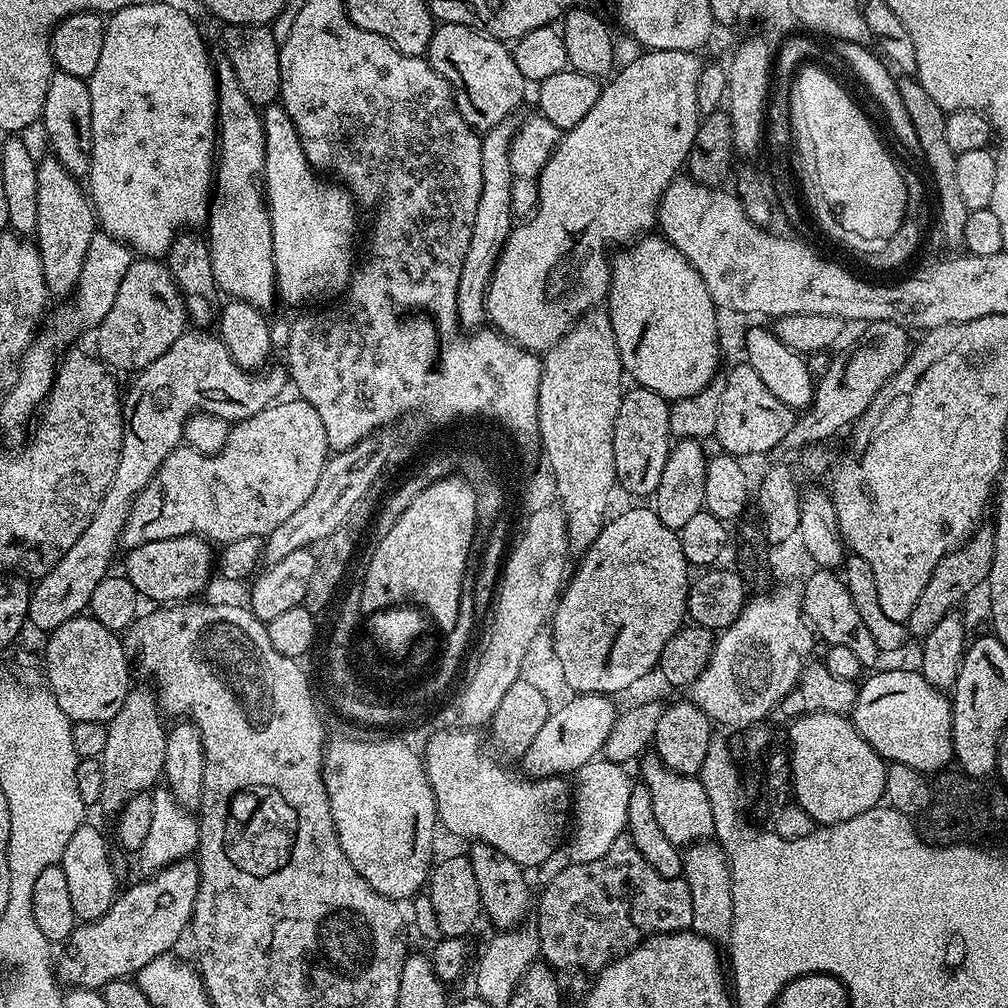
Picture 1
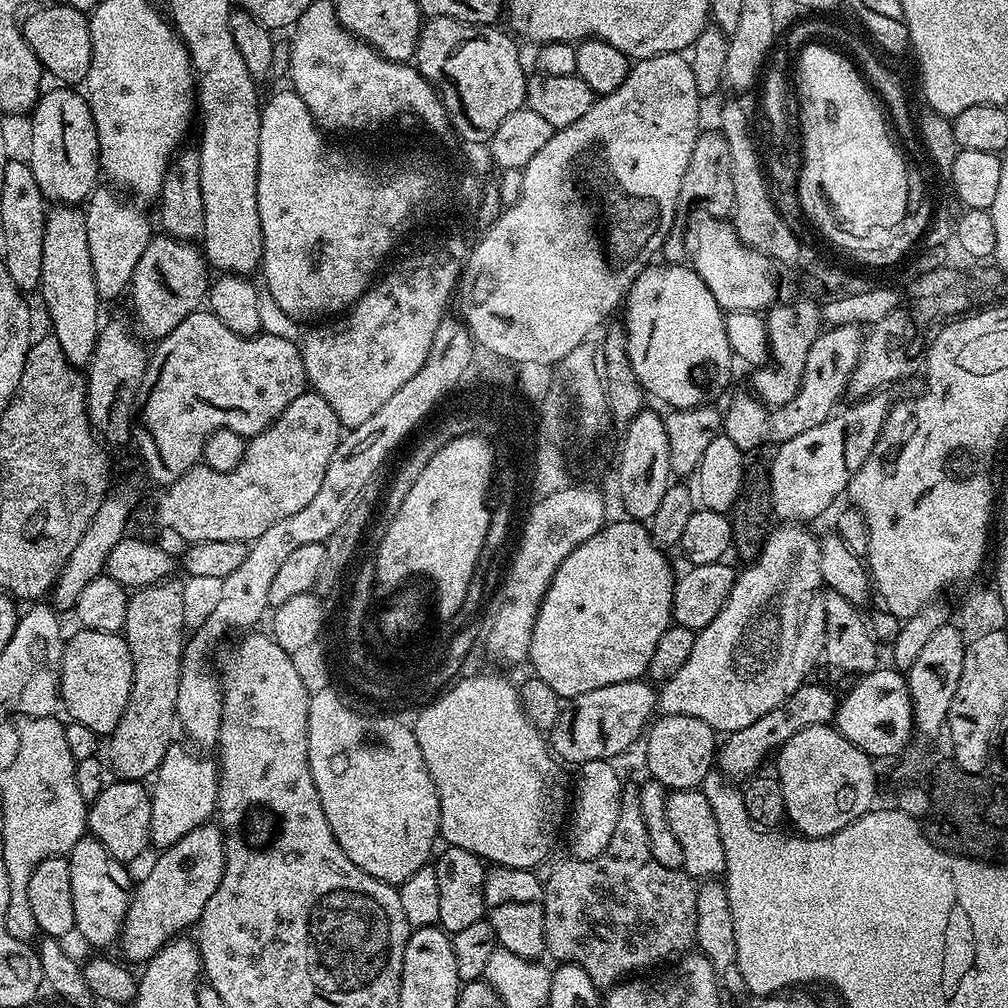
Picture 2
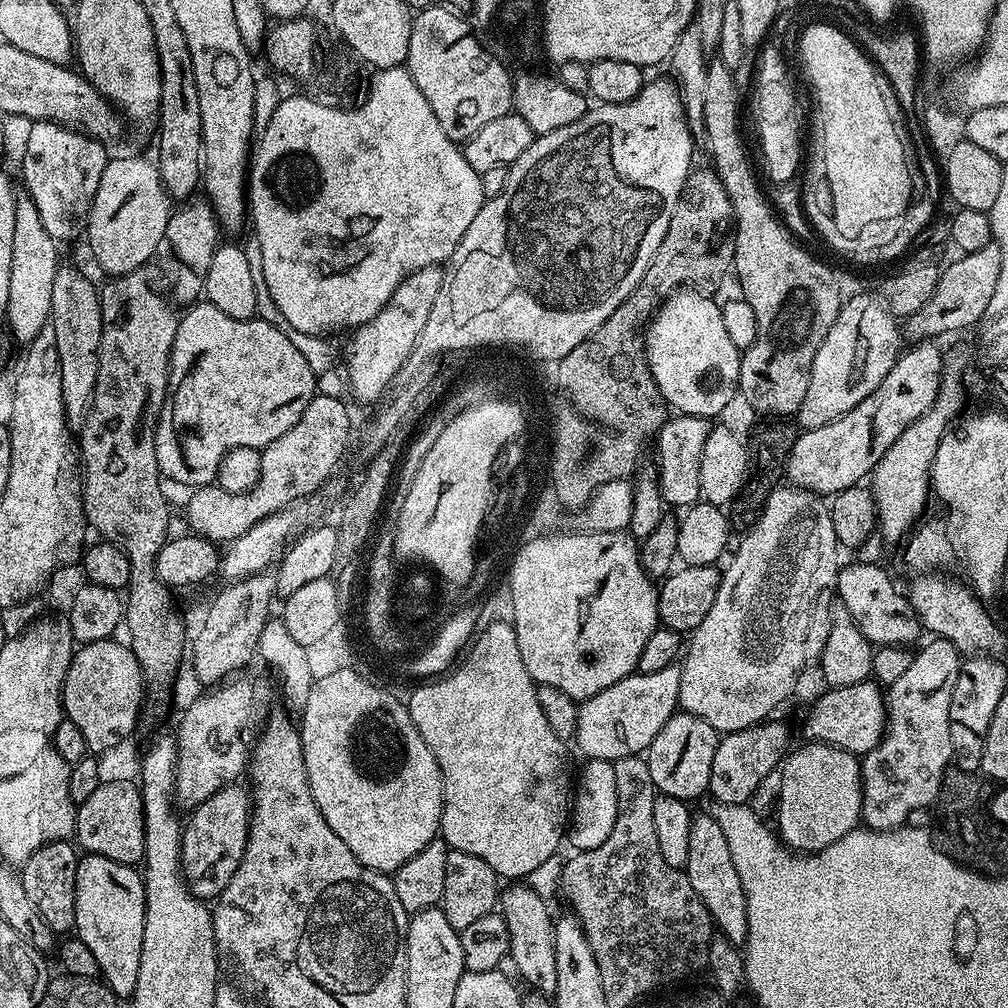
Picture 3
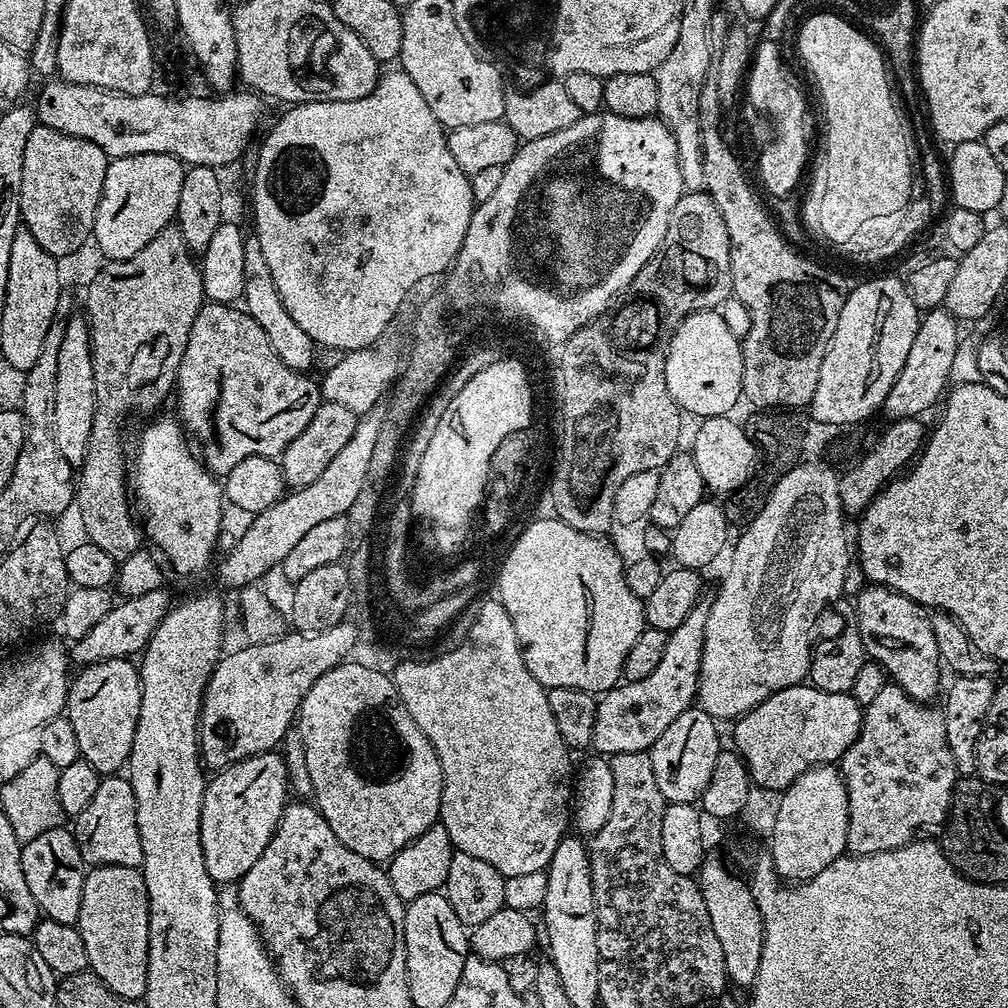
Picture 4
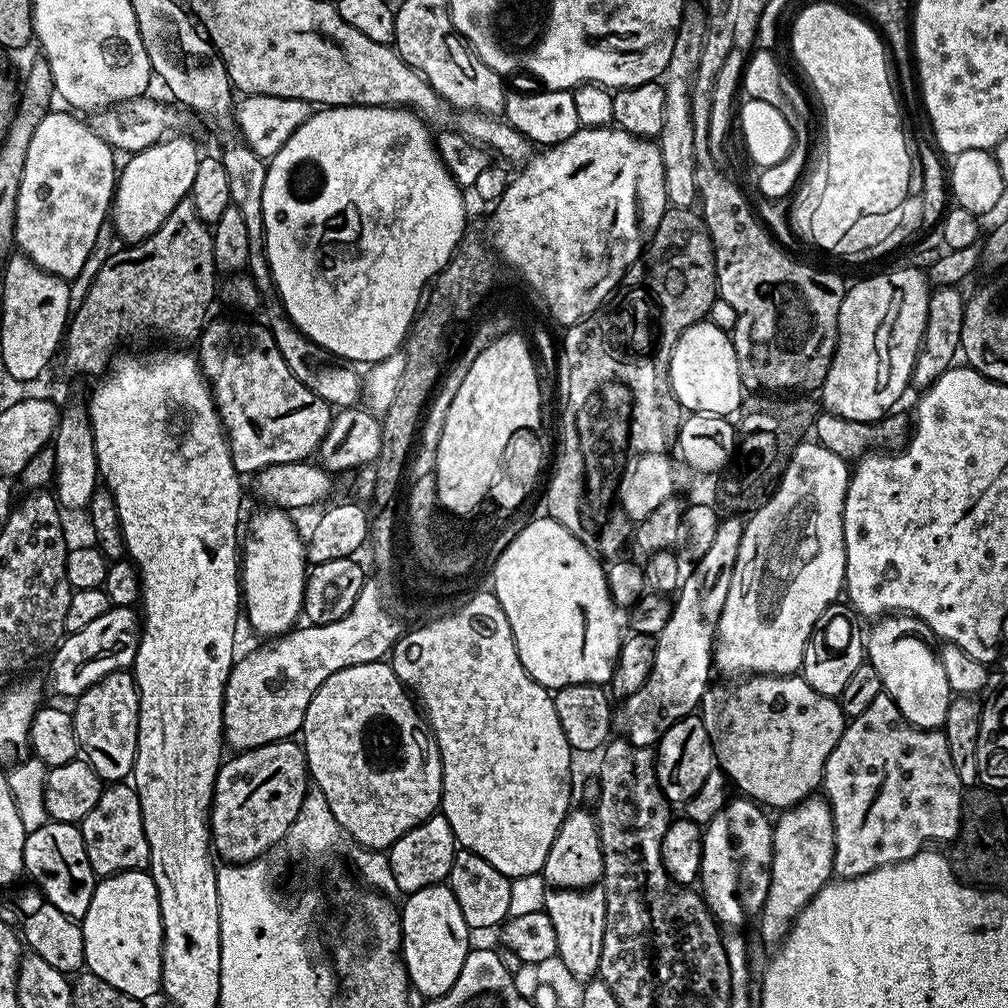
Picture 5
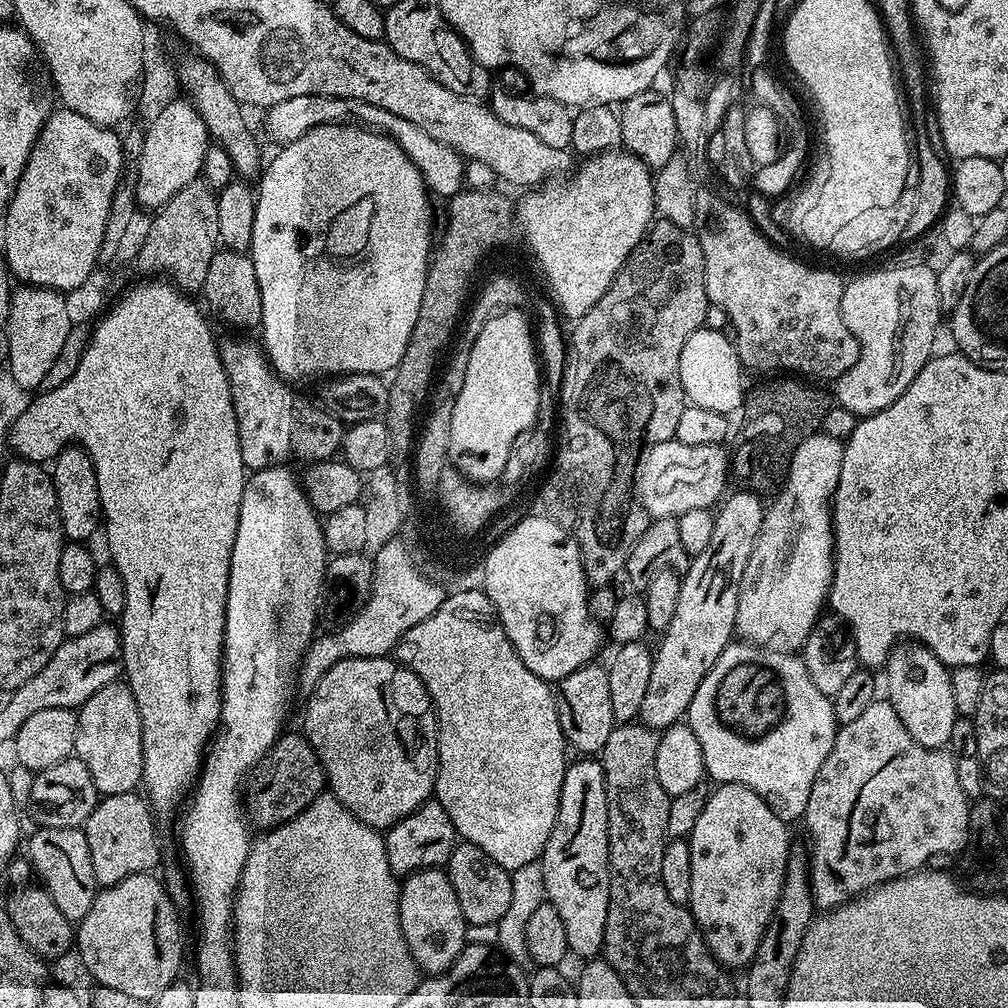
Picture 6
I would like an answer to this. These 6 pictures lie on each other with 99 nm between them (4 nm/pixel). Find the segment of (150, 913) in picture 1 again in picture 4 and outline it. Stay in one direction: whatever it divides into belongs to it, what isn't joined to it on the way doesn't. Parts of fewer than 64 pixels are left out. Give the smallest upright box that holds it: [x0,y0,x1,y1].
[202,751,290,886]

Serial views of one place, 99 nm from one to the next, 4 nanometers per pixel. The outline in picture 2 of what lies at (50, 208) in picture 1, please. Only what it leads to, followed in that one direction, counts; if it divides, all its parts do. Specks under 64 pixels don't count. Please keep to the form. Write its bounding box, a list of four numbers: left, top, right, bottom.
[38,206,102,366]

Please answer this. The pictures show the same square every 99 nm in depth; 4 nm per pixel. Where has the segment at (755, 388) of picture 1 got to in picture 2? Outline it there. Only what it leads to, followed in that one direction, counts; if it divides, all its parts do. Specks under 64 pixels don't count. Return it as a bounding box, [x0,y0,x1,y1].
[723,324,865,450]

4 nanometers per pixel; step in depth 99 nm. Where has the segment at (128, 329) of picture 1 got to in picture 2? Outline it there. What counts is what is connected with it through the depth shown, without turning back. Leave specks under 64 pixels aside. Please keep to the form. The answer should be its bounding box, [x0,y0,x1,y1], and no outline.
[130,234,210,342]

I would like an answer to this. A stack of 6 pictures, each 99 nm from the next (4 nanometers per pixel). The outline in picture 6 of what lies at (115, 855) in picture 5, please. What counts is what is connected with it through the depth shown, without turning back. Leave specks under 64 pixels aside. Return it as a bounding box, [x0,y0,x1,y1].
[82,791,160,888]

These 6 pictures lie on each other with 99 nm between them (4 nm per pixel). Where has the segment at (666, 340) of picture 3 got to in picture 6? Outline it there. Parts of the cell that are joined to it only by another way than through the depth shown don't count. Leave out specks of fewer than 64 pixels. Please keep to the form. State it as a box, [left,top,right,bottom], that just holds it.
[680,327,746,414]

